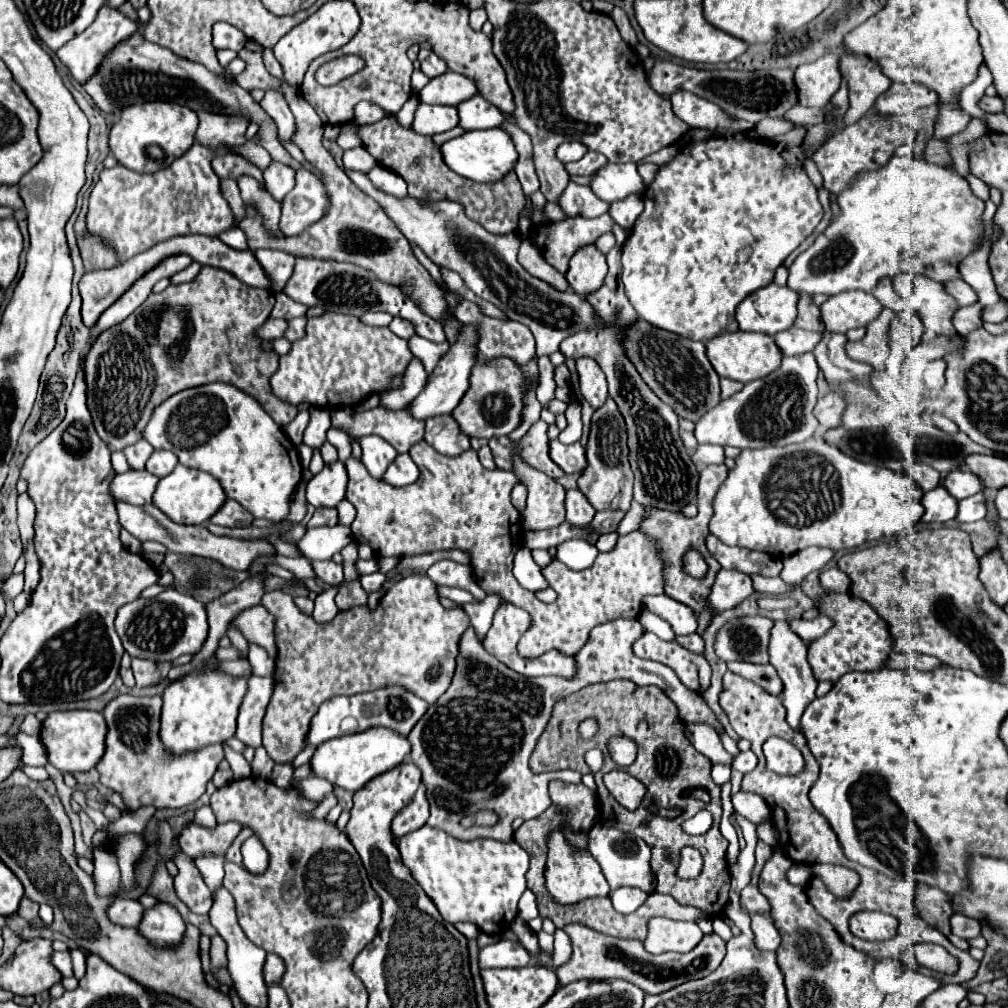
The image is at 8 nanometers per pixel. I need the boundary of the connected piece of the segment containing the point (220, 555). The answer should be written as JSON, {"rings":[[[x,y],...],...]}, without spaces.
{"rings":[[[117,502],[117,512],[119,512],[121,526],[125,530],[129,530],[135,538],[139,538],[141,542],[155,540],[155,542],[161,542],[163,546],[167,546],[169,552],[211,558],[211,560],[221,562],[225,568],[247,570],[255,556],[273,552],[271,544],[261,542],[261,540],[239,540],[239,538],[229,538],[229,536],[215,536],[205,526],[177,524],[169,516],[165,516],[157,506],[151,506],[151,504],[147,504],[147,506],[133,506],[133,504],[127,504],[127,502]]]}

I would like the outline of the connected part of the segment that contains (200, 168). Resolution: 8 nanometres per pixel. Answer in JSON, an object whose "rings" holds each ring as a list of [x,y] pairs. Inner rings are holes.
{"rings":[[[195,142],[189,152],[177,158],[171,166],[153,174],[141,174],[121,164],[115,168],[105,168],[99,174],[89,198],[87,232],[109,240],[117,254],[127,260],[149,250],[153,244],[175,236],[217,236],[233,228],[235,220],[217,188],[219,178],[213,178],[211,158],[213,152]]]}

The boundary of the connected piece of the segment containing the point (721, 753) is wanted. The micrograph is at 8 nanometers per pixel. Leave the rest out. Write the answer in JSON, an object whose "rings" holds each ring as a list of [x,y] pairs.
{"rings":[[[683,722],[683,726],[685,726],[685,734],[695,744],[695,748],[703,756],[707,756],[713,764],[715,762],[721,762],[721,764],[731,764],[733,762],[733,756],[729,752],[725,752],[721,740],[717,740],[717,732],[711,726],[689,724],[689,722]]]}

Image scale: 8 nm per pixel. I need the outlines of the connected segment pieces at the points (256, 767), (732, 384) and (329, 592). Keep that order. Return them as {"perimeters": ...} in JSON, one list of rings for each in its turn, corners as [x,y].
{"perimeters":[[[[259,746],[259,748],[255,750],[255,758],[253,758],[253,762],[251,762],[251,774],[269,780],[271,770],[273,770],[273,764],[275,764],[275,762],[269,758],[269,754],[265,752],[265,748]]],[[[721,380],[721,400],[733,396],[735,392],[739,392],[743,388],[743,384],[737,384],[735,380]]],[[[331,586],[315,598],[315,608],[311,614],[315,618],[315,622],[329,622],[335,618],[335,614],[337,614],[337,606],[335,606],[337,588],[339,586]]]]}

